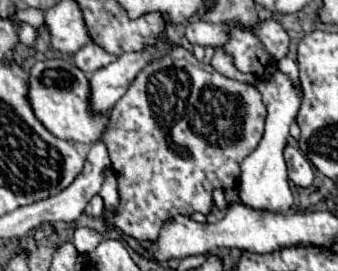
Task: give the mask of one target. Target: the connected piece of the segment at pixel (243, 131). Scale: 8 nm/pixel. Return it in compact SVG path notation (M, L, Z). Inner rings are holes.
M171 45L161 61L149 61L129 85L125 97L109 111L109 123L103 141L109 149L113 171L117 177L119 197L117 211L103 211L109 223L125 235L141 243L157 239L161 225L175 215L189 217L199 211L211 211L213 189L229 189L239 183L239 165L259 145L265 125L265 105L257 87L223 77L211 65L201 63L193 53L181 45Z

